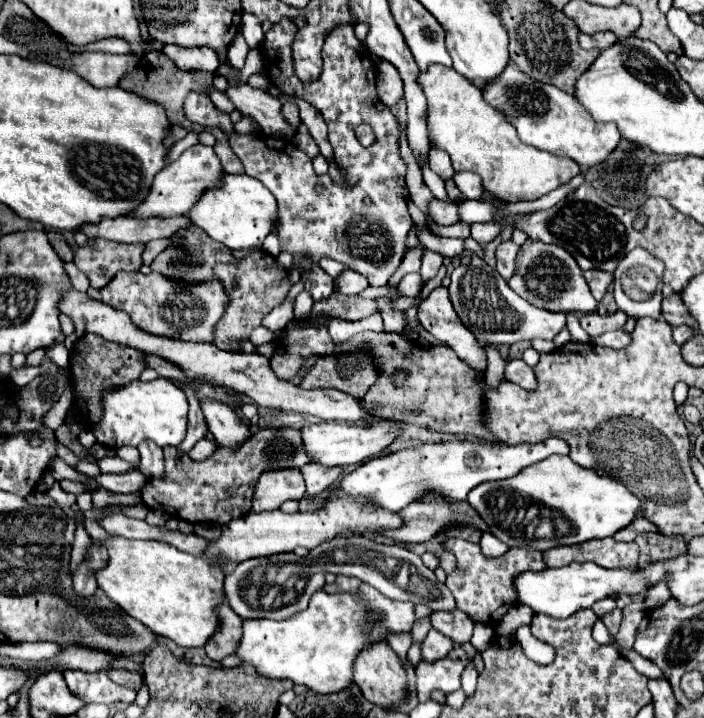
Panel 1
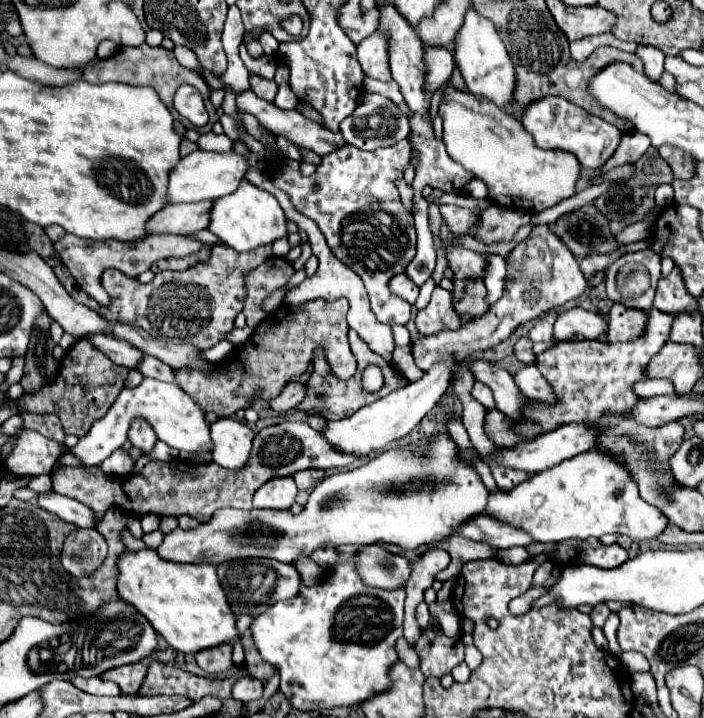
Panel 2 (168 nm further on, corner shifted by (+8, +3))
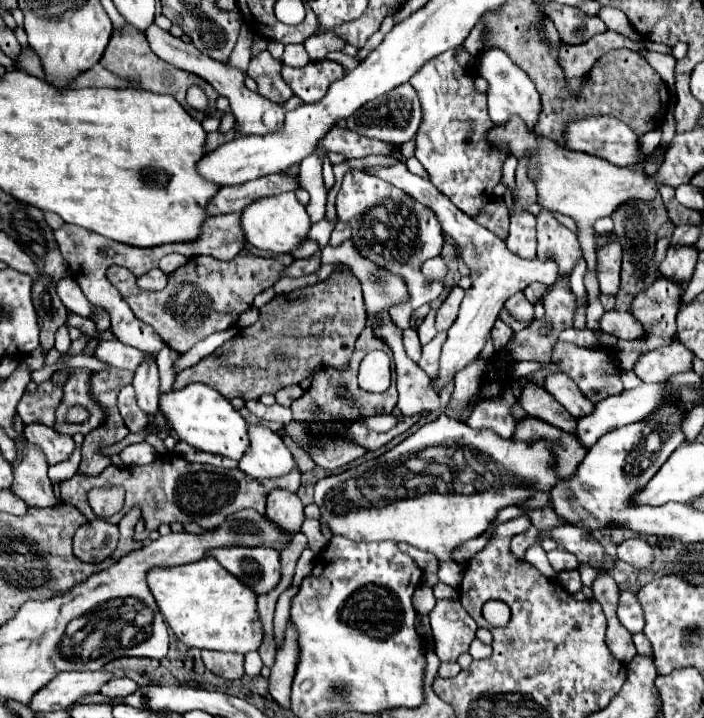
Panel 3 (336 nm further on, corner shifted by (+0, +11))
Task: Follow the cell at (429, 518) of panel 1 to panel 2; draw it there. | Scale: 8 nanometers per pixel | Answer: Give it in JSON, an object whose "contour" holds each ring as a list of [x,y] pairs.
{"contour":[[[478,515],[470,519],[458,529],[458,535],[496,545],[498,549],[510,549],[516,545],[528,547],[534,543],[532,537],[528,537],[526,533],[520,533],[520,529],[512,529],[512,525],[504,525],[502,521],[496,521],[488,515]]]}

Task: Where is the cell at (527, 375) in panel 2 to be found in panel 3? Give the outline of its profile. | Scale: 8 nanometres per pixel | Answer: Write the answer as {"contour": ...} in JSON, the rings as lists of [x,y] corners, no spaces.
{"contour":[[[552,373],[544,379],[544,389],[558,401],[562,403],[572,417],[584,417],[584,413],[592,413],[590,401],[580,393],[578,385],[564,373]]]}

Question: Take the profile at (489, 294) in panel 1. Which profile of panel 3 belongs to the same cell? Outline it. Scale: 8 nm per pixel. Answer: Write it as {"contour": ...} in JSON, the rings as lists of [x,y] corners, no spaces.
{"contour":[[[606,311],[602,317],[600,317],[600,329],[610,333],[610,335],[616,335],[620,339],[634,339],[634,337],[640,337],[642,329],[640,329],[640,323],[626,311]]]}

